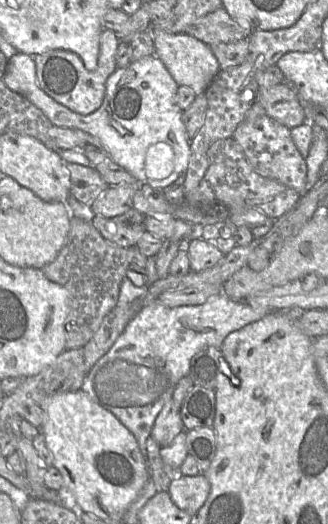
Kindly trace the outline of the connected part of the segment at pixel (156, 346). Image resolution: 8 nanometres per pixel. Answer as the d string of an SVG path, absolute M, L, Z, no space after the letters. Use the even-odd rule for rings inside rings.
M220 293L219 295L215 295L215 296L211 296L208 298L208 300L202 304L202 305L196 305L196 306L179 306L179 307L174 307L174 308L170 308L167 307L163 304L161 304L159 301L154 301L151 304L145 305L133 318L132 320L128 323L128 325L126 326L125 330L123 331L123 333L117 338L117 340L115 341L115 343L113 344L113 346L109 349L109 351L103 355L93 366L92 368L89 370L89 372L87 373L87 375L84 378L81 390L83 390L85 393L87 393L90 398L95 401L97 404L99 404L101 407L103 407L104 409L108 410L109 412L111 412L135 437L138 446L140 448L141 453L143 454L145 460L146 460L146 465L147 465L147 451L146 451L146 441L148 439L148 437L151 434L151 430L153 427L153 424L155 422L156 417L158 416L158 414L160 413L160 411L162 410L163 406L165 405L165 403L169 400L169 399L173 399L173 393L174 393L174 389L175 386L177 385L177 383L185 376L189 375L190 373L190 363L191 363L191 359L192 357L199 352L200 350L202 350L205 347L215 347L217 349L220 349L221 351L221 347L223 345L223 341L224 339L232 332L239 330L241 328L243 328L244 326L256 322L260 319L262 319L263 317L265 317L266 315L272 313L272 312L276 312L276 311L257 311L254 310L253 308L251 308L249 305L247 305L246 303L238 303L235 301L232 301L225 293Z

